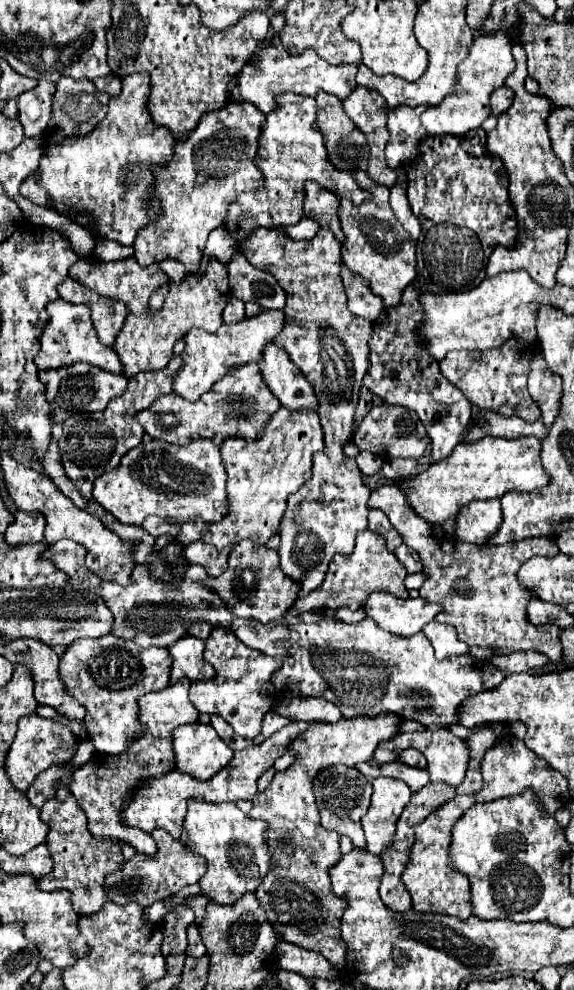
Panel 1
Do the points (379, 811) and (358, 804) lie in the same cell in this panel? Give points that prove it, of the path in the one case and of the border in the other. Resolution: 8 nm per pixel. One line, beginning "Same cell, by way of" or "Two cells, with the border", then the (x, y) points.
Two cells, with the border (366, 850), (366, 839), (364, 831), (362, 830), (361, 819), (366, 815), (366, 812), (369, 810), (370, 807), (370, 800), (372, 797), (371, 779)

